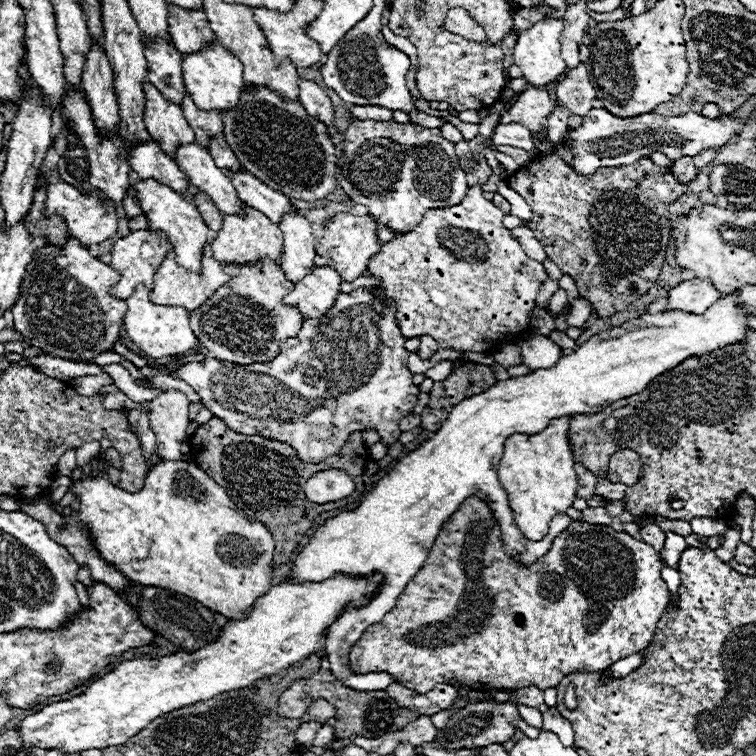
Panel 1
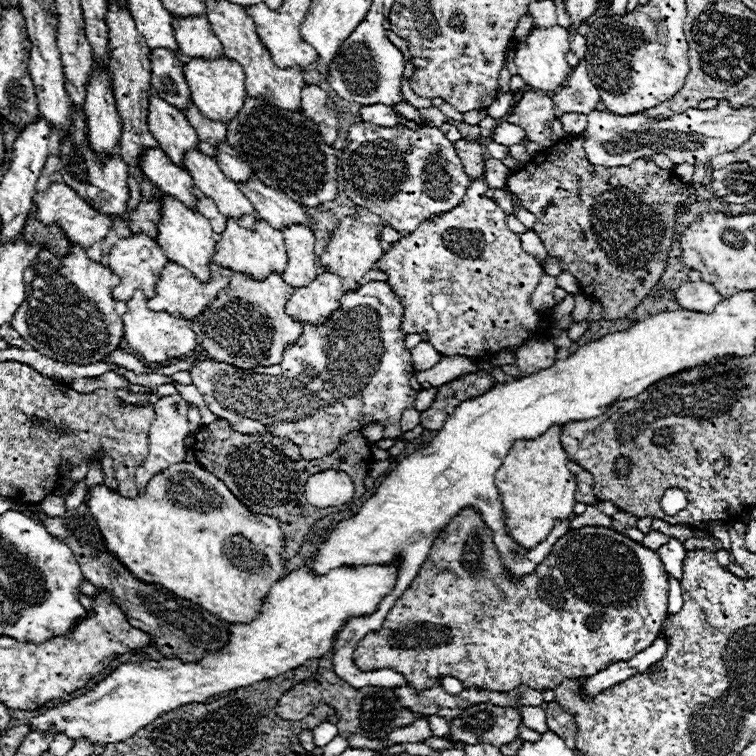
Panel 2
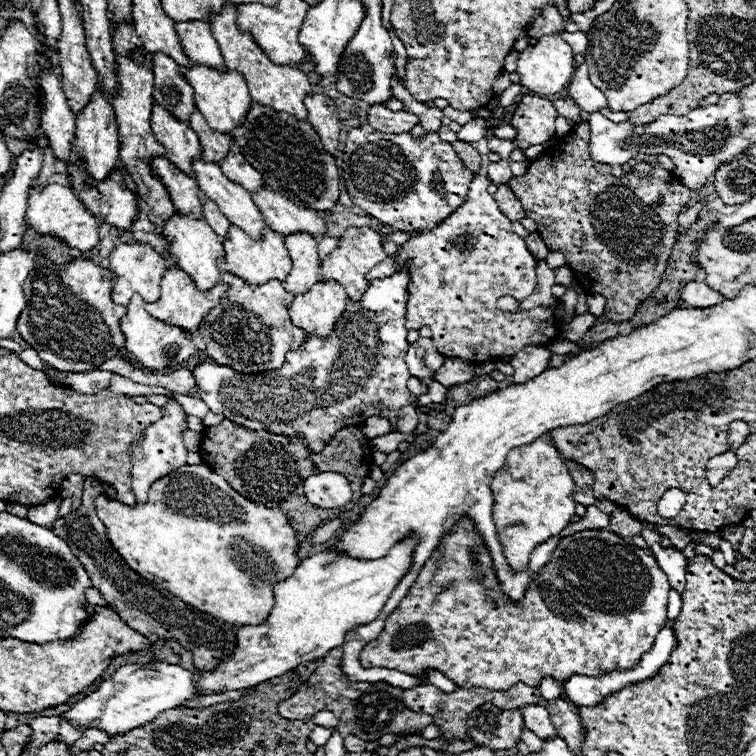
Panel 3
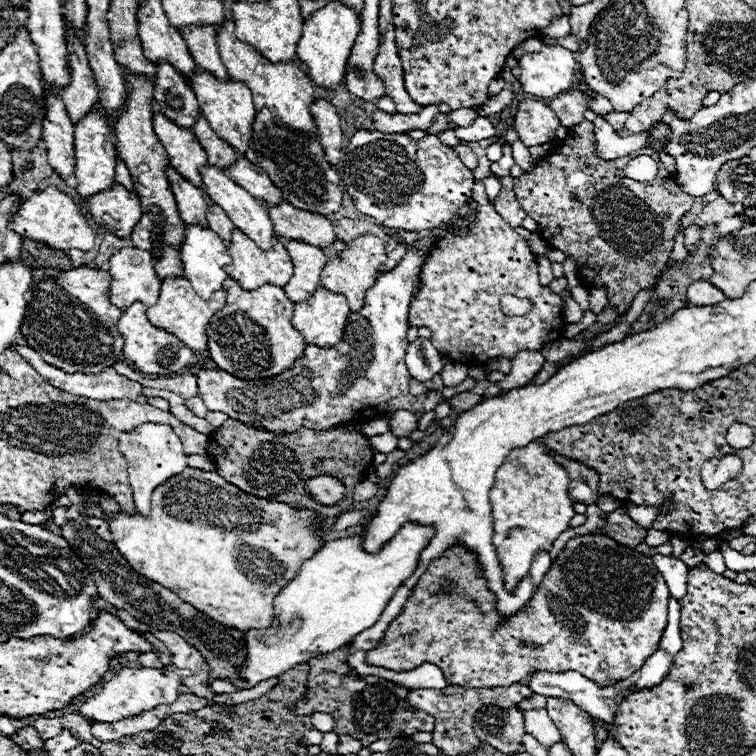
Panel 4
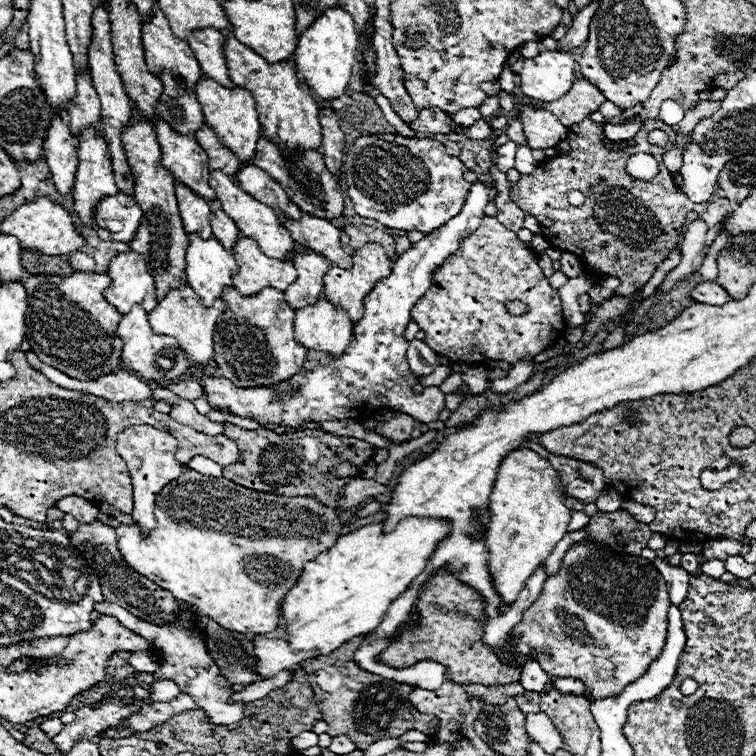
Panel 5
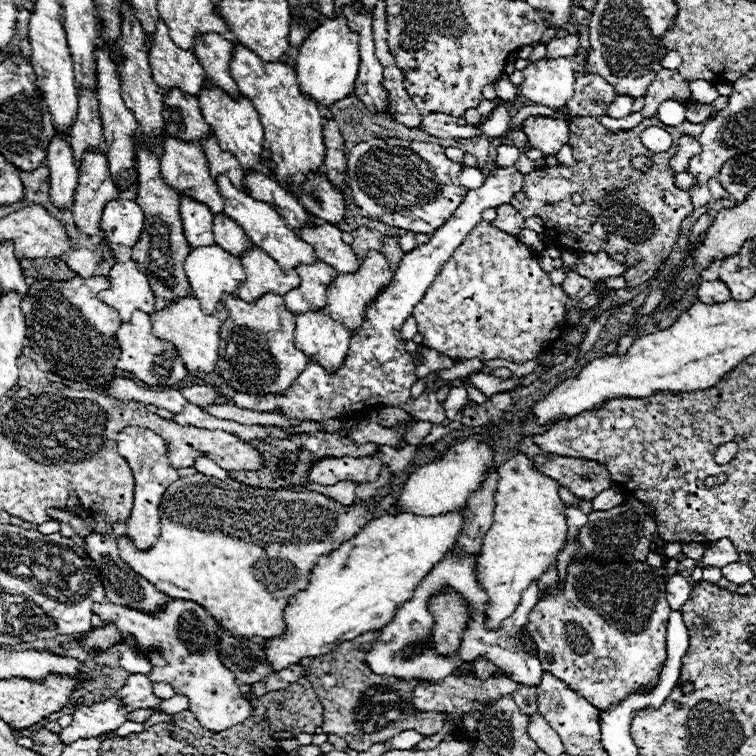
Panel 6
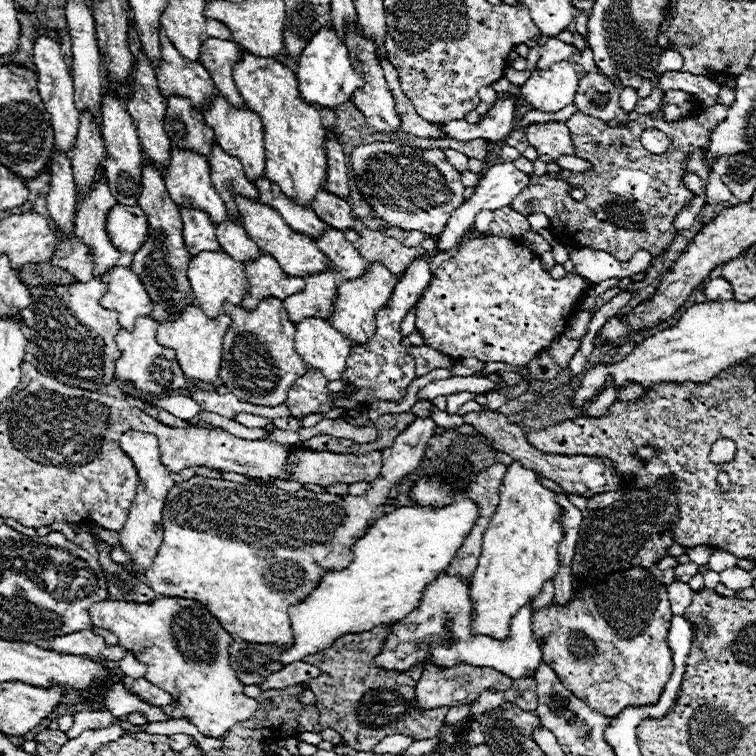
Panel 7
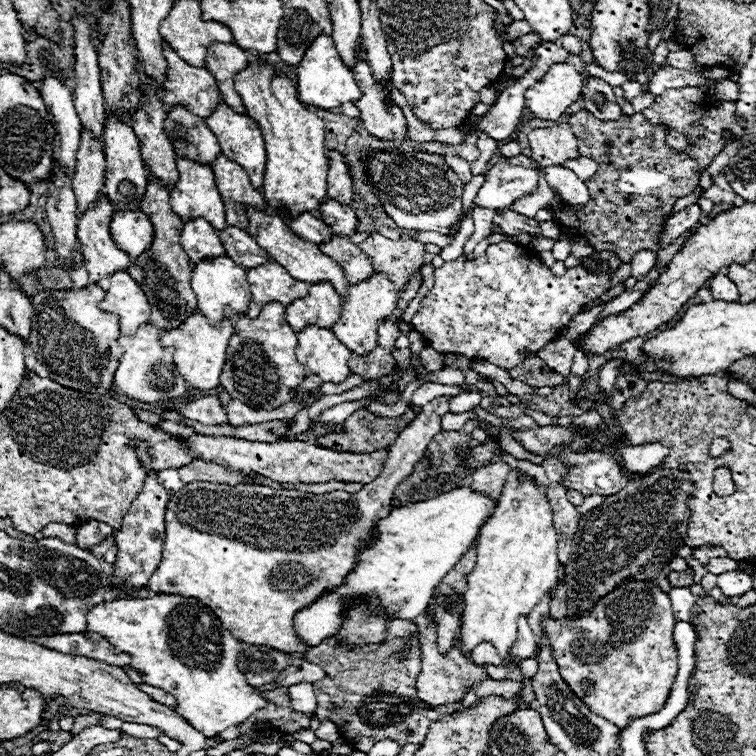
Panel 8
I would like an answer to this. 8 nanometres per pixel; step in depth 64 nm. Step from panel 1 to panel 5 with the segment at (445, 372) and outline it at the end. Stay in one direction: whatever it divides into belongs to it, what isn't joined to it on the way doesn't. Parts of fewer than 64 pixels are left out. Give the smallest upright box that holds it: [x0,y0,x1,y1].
[440,374,462,394]

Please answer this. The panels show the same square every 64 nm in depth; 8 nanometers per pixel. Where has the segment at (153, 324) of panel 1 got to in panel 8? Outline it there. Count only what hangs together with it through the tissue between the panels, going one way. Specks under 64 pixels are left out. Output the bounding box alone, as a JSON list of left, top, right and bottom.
[114,324,186,404]

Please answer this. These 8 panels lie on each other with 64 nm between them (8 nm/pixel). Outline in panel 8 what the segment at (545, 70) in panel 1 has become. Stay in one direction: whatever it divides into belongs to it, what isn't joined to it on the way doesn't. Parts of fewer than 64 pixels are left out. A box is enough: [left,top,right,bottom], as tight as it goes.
[526,62,584,120]

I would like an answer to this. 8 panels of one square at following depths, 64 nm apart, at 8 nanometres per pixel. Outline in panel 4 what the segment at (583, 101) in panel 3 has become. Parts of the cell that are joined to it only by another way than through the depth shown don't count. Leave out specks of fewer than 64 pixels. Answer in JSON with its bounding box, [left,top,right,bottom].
[588,94,614,116]

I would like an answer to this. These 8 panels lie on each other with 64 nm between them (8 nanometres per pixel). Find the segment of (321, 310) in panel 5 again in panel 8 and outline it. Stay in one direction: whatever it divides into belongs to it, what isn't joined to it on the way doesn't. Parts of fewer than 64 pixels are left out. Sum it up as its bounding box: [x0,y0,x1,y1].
[296,326,350,384]

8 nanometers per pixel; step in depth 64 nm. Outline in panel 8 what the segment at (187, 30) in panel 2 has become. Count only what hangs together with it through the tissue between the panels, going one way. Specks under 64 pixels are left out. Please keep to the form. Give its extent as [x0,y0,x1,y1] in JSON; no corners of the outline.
[206,44,248,114]

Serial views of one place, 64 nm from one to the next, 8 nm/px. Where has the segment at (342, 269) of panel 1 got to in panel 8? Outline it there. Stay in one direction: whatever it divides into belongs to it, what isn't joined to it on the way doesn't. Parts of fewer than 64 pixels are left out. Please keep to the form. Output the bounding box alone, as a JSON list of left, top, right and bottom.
[332,272,398,356]

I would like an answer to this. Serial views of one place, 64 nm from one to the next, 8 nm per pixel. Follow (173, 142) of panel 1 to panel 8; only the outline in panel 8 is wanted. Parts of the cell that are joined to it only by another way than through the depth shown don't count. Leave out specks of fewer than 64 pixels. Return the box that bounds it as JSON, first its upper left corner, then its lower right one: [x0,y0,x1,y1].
[170,158,224,230]

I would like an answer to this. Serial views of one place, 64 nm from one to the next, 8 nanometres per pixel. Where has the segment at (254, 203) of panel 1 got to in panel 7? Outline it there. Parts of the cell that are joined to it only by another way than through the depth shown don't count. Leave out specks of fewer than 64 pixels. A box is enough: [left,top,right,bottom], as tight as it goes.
[316,228,366,280]

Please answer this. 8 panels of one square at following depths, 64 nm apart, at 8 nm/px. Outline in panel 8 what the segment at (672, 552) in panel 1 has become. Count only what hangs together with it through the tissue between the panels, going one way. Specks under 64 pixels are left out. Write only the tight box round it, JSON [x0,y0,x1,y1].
[668,588,696,622]

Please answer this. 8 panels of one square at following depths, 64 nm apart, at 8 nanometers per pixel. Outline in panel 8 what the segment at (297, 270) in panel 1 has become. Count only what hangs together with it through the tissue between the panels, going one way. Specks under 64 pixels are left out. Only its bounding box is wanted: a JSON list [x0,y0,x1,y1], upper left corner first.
[286,282,342,332]

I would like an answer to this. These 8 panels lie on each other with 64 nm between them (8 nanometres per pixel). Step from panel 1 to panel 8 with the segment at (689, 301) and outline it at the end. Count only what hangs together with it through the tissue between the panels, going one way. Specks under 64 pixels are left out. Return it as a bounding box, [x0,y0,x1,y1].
[708,274,740,302]

